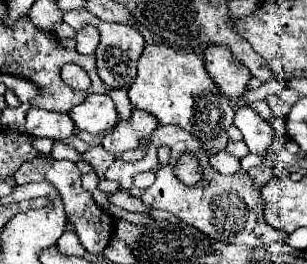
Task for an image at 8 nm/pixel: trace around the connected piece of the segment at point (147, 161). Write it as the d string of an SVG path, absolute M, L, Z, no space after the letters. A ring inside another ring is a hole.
M160 125L154 129L154 133L150 135L150 145L144 153L144 157L140 161L122 161L116 159L108 171L106 177L110 181L116 181L120 185L120 189L128 191L132 197L136 197L136 187L132 185L132 175L140 173L140 171L154 171L156 181L152 187L148 189L138 189L138 197L142 199L144 205L154 207L154 209L162 209L162 211L170 211L174 213L178 219L186 221L188 225L200 229L202 233L206 233L212 239L220 239L220 241L228 241L228 243L238 243L238 245L246 245L246 247L264 247L268 243L274 241L282 241L284 233L280 233L278 229L272 229L262 213L258 213L258 207L262 205L262 193L260 187L256 187L252 183L252 177L248 173L234 173L234 175L222 175L218 171L212 169L212 165L208 163L208 155L204 151L204 147L200 145L200 141L196 141L196 137L176 125ZM160 145L168 145L170 147L170 159L166 165L160 165L156 149ZM192 151L196 153L196 157L200 160L202 171L204 171L204 181L200 181L200 185L192 185L186 187L184 183L176 183L176 177L172 175L172 165L176 165L176 157L180 153Z

